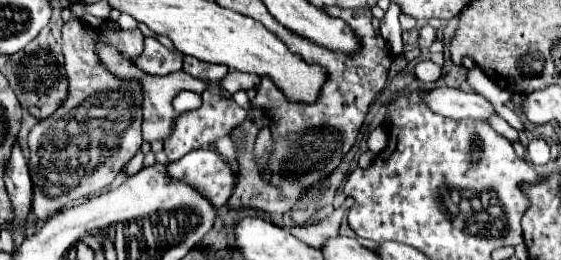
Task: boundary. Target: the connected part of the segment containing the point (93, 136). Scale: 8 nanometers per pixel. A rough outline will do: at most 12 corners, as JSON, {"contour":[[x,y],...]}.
{"contour":[[63,26],[69,96],[29,132],[33,216],[101,192],[141,148],[141,86]]}

